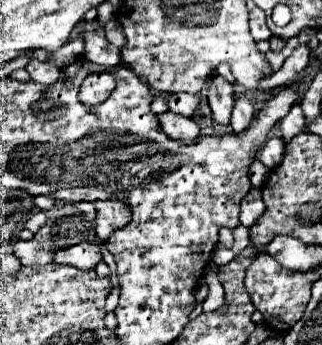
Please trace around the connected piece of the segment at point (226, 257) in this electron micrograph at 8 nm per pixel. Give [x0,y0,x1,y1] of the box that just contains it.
[212,242,235,266]

